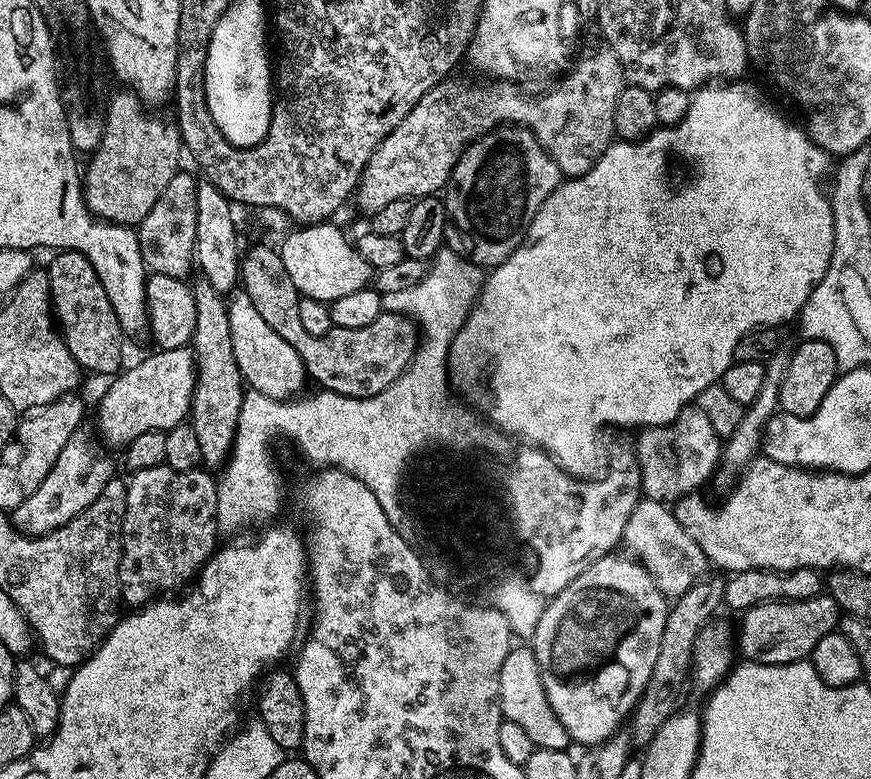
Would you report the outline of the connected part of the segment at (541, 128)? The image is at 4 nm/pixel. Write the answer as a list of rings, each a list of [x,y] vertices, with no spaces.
[[[599,34],[585,42],[567,73],[545,96],[520,96],[512,82],[467,84],[456,79],[445,78],[434,85],[374,150],[354,193],[354,204],[356,200],[365,217],[371,218],[395,200],[437,195],[452,177],[464,149],[485,132],[506,124],[529,128],[564,178],[587,174],[614,142],[614,102],[626,81],[618,54]]]

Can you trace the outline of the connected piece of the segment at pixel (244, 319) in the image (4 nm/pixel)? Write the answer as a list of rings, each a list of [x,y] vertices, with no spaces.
[[[236,290],[227,297],[230,318],[230,346],[234,346],[234,362],[238,362],[241,381],[251,391],[261,392],[275,400],[291,400],[305,391],[306,373],[302,358],[290,342],[285,342],[279,334],[270,330],[270,325],[254,310],[250,294]]]

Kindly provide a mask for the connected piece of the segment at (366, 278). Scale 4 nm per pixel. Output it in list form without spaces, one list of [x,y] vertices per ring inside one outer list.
[[[331,221],[303,225],[289,231],[278,251],[285,263],[297,293],[305,299],[331,304],[355,291],[367,287],[374,278],[374,269],[360,254],[355,245]]]

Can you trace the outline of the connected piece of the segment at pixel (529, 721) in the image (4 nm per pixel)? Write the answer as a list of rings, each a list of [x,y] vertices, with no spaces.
[[[513,646],[506,654],[506,662],[502,662],[502,670],[498,674],[498,694],[500,714],[503,719],[514,722],[534,742],[537,748],[546,750],[565,750],[570,741],[566,734],[566,726],[558,722],[558,714],[550,706],[550,698],[546,698],[546,690],[542,686],[542,674],[538,670],[538,658],[531,647]]]

